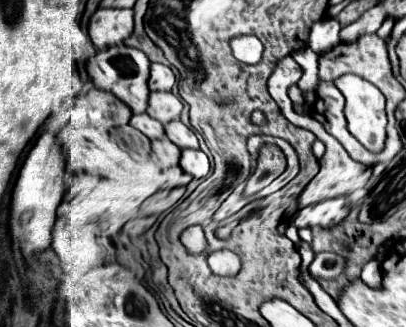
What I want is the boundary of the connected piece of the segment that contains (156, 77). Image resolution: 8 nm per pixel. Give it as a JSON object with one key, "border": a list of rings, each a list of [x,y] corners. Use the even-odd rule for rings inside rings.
{"border":[[[151,63],[151,77],[149,77],[151,91],[171,91],[175,83],[177,79],[171,67],[161,65],[161,63]]]}

